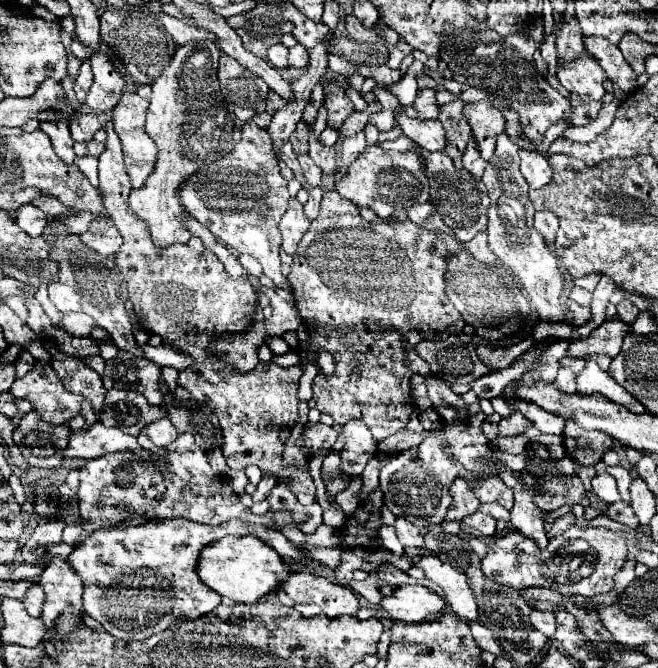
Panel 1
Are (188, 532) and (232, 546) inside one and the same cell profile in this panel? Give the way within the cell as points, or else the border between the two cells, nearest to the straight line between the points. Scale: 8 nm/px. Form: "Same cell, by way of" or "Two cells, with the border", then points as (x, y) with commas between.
Two cells, with the border (199, 577), (195, 570), (200, 551), (210, 545), (210, 543), (223, 539), (226, 535), (255, 535), (260, 541), (272, 547), (272, 549)

